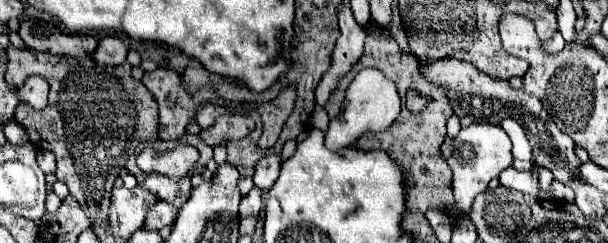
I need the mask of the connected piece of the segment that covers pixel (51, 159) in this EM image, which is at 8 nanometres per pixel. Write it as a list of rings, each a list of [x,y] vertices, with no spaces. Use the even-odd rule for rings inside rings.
[[[38,150],[38,154],[36,154],[36,158],[38,158],[38,166],[42,168],[42,172],[54,172],[56,170],[56,156],[52,154],[52,152],[48,152],[48,150]]]

